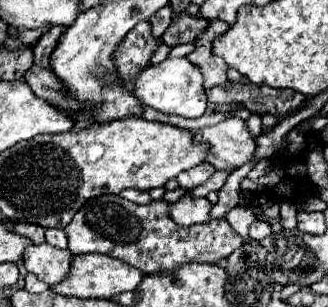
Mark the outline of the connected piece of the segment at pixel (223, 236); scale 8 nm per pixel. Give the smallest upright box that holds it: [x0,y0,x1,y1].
[65,195,243,275]

